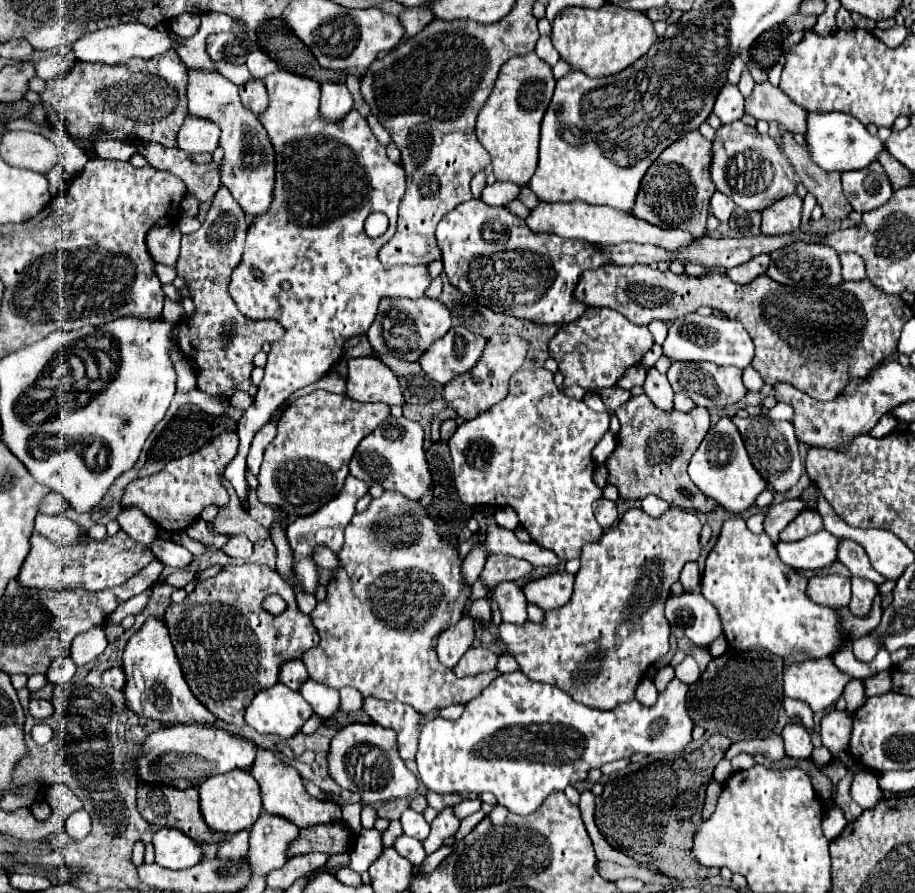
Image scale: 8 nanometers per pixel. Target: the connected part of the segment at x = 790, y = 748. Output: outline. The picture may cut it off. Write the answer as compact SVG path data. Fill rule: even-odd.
M788 723L782 731L782 739L784 739L786 755L794 759L808 759L814 749L808 729L800 723Z

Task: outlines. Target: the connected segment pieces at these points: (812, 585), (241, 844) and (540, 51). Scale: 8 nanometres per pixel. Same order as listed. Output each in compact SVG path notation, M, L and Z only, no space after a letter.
M840 575L812 577L806 587L808 599L826 607L840 607L850 603L850 579Z
M240 831L240 833L234 833L232 837L228 837L220 849L218 849L218 857L222 859L232 859L232 861L238 861L238 859L244 859L246 857L246 849L248 849L248 831Z
M542 35L542 37L538 39L538 43L536 43L536 55L546 62L560 58L559 53L554 48L551 38L548 37L548 35Z

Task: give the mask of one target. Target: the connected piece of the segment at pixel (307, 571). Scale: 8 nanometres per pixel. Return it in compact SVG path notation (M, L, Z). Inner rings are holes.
M354 475L346 477L346 483L342 487L342 491L324 507L320 507L318 511L314 511L312 515L304 515L304 517L296 517L294 521L290 521L286 535L288 535L288 543L292 549L292 579L296 583L298 589L302 589L304 593L314 595L318 589L318 579L320 579L320 567L314 561L314 551L316 547L324 545L328 549L332 549L334 553L342 551L342 543L344 543L344 527L350 523L352 515L354 515L354 505L360 497L364 497L368 493L368 485L364 481L358 481Z

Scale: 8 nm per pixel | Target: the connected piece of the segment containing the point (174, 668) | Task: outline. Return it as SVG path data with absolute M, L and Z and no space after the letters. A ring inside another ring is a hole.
M148 617L144 625L130 637L124 649L122 669L126 673L126 687L124 687L126 703L134 713L158 719L162 723L176 723L176 721L178 723L196 721L208 725L214 723L216 717L210 715L206 707L202 707L202 703L190 693L184 681L180 661L174 653L170 633L162 617Z

